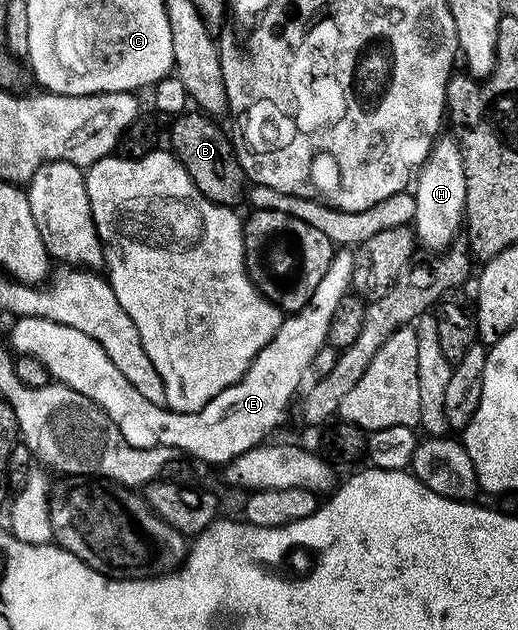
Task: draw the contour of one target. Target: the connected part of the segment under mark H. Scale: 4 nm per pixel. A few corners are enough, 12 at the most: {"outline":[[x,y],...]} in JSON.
{"outline":[[453,135],[435,139],[413,191],[417,241],[449,249],[467,177]]}

